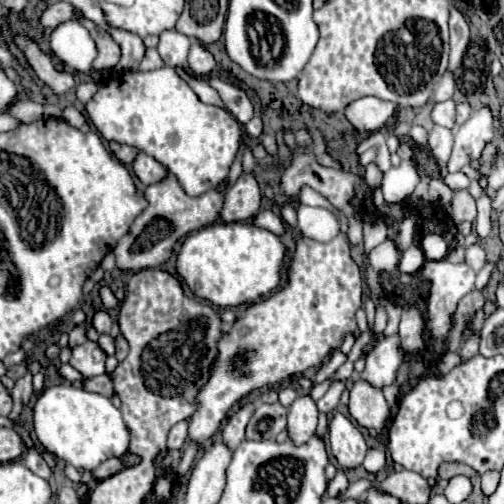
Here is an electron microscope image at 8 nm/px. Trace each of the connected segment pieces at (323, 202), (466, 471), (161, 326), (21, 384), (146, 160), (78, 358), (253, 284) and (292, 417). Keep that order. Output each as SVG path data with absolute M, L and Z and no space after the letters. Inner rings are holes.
M303 186L303 188L301 188L299 200L301 200L303 204L307 204L307 206L323 206L323 208L327 208L327 210L333 210L331 202L329 202L327 198L323 198L321 194L317 194L315 190L311 190L309 186Z
M445 464L445 466L439 468L439 472L453 472L453 476L463 474L463 476L467 476L467 478L473 480L473 472L475 472L475 470L469 468L469 466L465 466L465 464Z
M147 268L135 272L127 282L127 298L119 310L119 328L129 342L127 358L117 366L113 374L113 388L121 400L121 412L125 426L131 434L129 450L141 460L155 460L167 448L167 434L173 424L189 418L197 408L197 392L209 380L213 362L217 360L217 340L223 336L223 320L219 312L193 296L187 296L183 284L165 270Z
M27 372L25 376L21 376L21 378L15 382L15 386L13 386L13 390L11 390L11 398L13 398L13 412L9 414L11 420L19 418L19 412L21 412L21 408L29 402L31 394L33 394L31 372Z
M139 152L135 162L133 162L133 172L137 174L137 178L147 186L153 182L159 182L167 176L167 168L163 164L159 164L153 156Z
M87 340L87 342L71 348L69 364L83 378L93 378L93 376L105 374L105 360L107 360L107 354L99 348L99 344Z
M215 222L185 238L177 256L177 274L195 296L211 304L219 308L241 306L253 304L279 288L285 256L283 240L253 222Z
M297 396L295 402L289 406L289 416L287 416L287 430L289 430L289 438L295 444L303 444L307 442L317 428L317 402L309 396Z

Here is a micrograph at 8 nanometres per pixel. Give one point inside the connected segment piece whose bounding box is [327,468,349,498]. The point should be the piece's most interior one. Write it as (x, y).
(339, 483)

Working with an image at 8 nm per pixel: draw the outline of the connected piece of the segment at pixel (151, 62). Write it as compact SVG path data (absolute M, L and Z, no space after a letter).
M147 48L147 54L141 62L141 70L157 70L157 68L163 68L163 60L159 56L159 52L155 48Z

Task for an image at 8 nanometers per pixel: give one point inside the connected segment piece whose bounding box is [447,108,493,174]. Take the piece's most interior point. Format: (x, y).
(470, 140)

